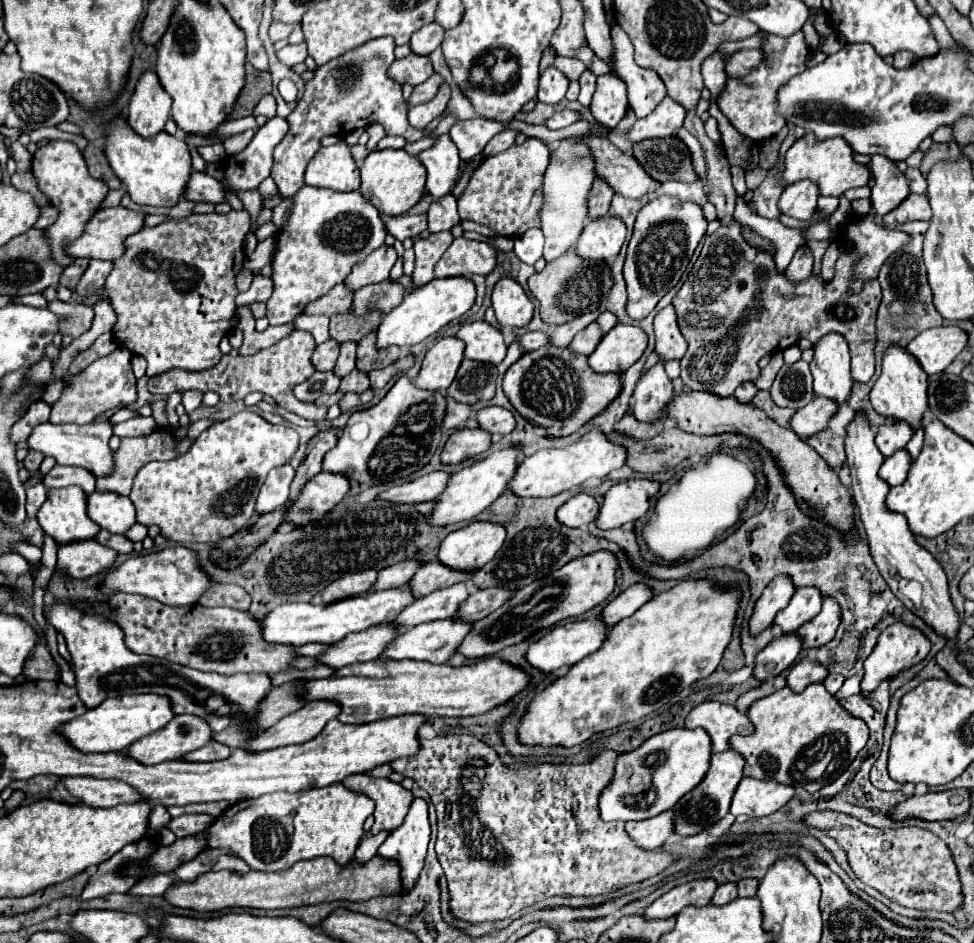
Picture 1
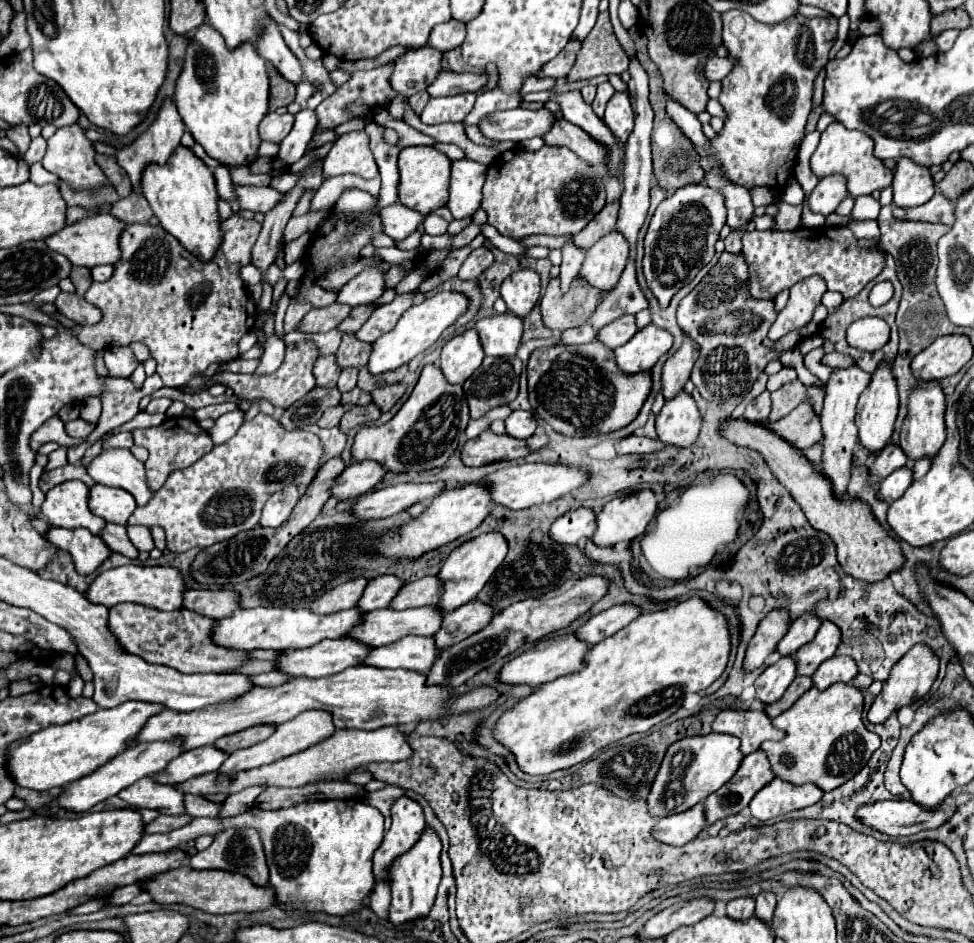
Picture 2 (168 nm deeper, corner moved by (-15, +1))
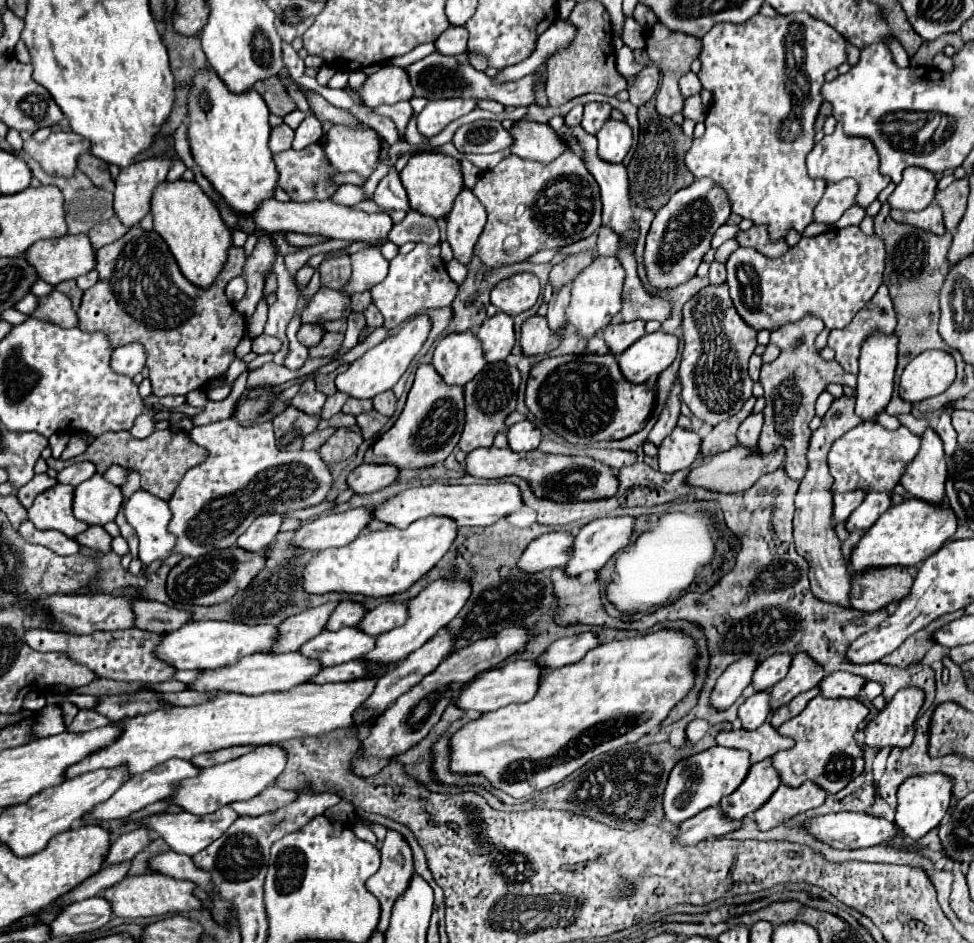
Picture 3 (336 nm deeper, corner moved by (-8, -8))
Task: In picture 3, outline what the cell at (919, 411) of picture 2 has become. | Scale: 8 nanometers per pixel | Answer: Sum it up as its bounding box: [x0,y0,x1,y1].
[901,429,947,505]

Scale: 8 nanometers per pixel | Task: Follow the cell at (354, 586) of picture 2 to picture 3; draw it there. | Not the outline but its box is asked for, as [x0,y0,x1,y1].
[273,603,337,653]

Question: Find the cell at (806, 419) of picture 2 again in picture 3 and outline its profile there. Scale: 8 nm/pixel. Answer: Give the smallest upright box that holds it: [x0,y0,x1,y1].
[687,445,785,493]

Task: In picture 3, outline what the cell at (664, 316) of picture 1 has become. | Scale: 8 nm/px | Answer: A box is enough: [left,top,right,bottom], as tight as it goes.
[649,381,681,447]

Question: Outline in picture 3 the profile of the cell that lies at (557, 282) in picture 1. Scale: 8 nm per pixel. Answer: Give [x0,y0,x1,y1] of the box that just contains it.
[519,315,561,357]

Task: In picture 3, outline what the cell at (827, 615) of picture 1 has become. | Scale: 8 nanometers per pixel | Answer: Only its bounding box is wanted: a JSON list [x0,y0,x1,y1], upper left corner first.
[769,653,825,713]

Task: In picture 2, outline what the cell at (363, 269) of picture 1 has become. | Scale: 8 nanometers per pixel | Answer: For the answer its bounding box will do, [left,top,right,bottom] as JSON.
[338,264,386,306]

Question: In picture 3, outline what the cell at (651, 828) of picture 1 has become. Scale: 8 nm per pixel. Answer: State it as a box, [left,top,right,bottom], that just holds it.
[679,807,743,845]

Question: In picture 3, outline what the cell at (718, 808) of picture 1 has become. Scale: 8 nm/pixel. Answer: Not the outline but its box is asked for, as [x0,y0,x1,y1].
[719,759,781,819]

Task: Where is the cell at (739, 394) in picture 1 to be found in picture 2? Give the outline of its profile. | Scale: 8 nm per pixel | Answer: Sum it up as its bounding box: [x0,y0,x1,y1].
[744,390,770,422]

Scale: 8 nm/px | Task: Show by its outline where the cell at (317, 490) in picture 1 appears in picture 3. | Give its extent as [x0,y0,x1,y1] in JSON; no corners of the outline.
[347,463,399,493]

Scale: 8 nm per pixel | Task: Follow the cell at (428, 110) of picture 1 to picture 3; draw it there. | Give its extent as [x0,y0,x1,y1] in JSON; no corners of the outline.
[417,99,475,137]

